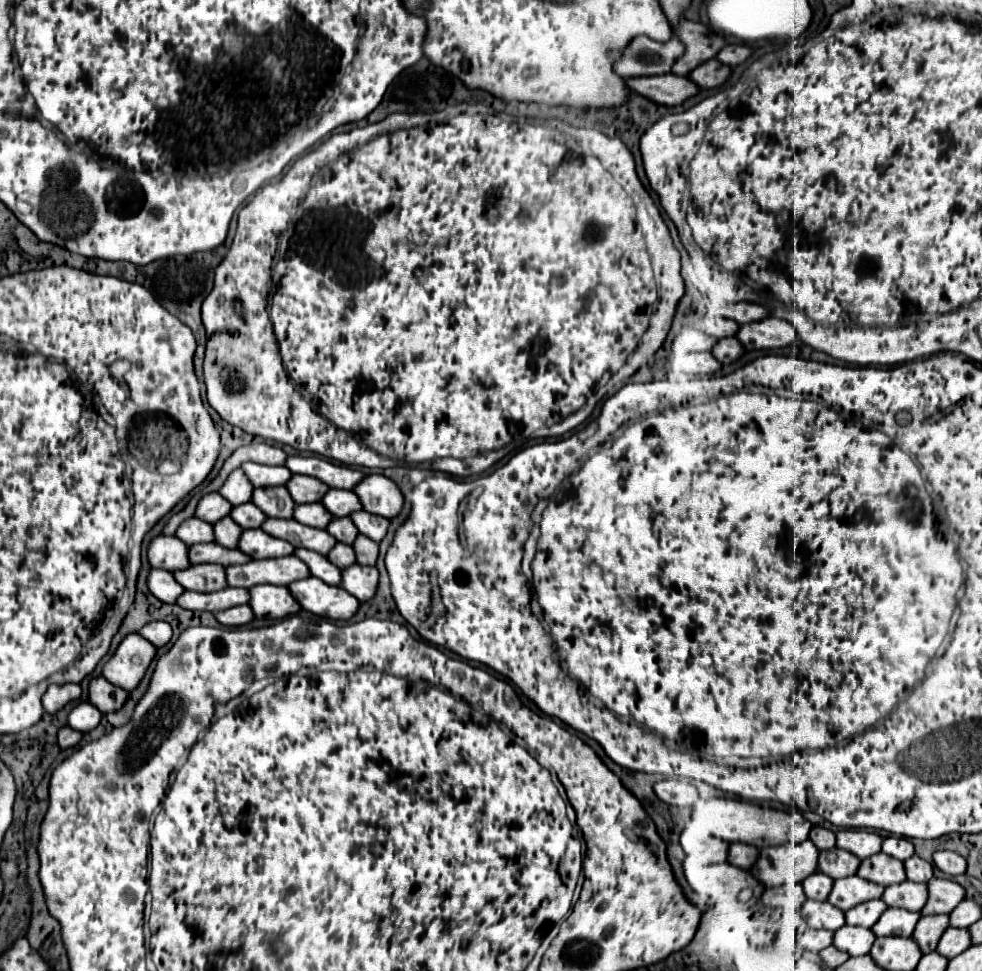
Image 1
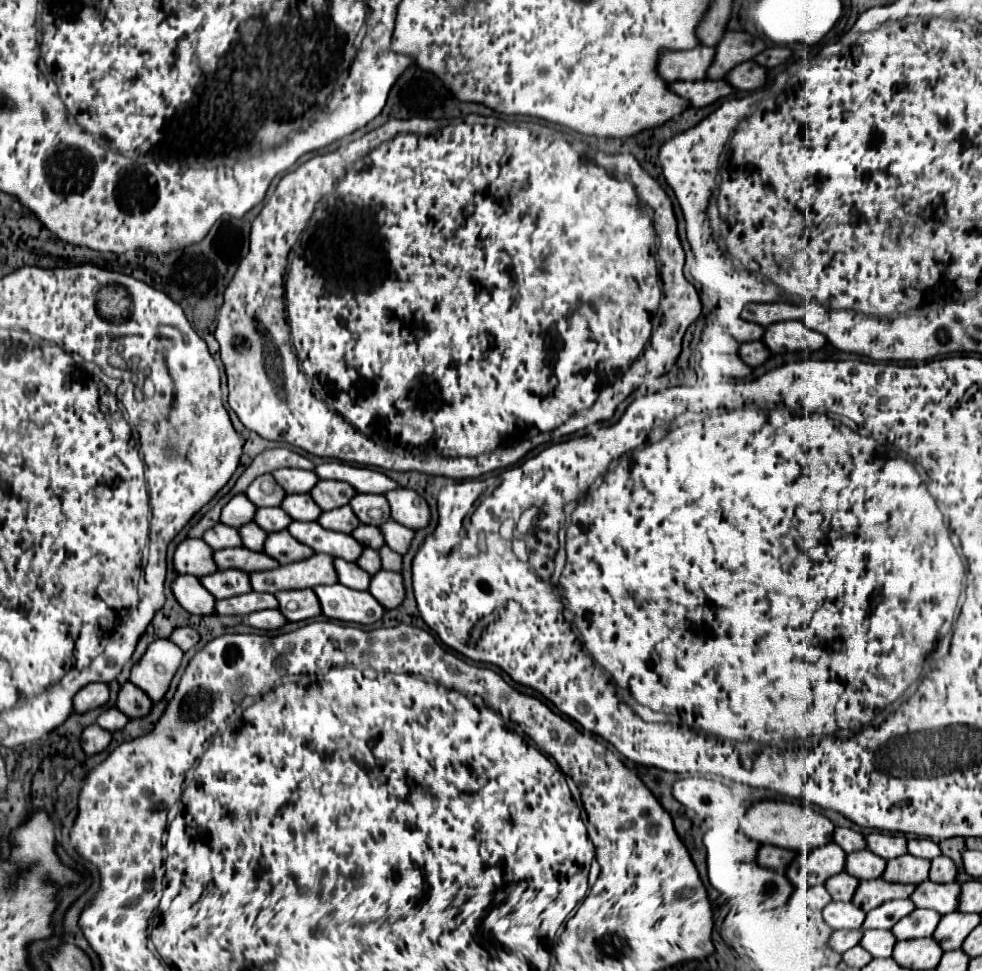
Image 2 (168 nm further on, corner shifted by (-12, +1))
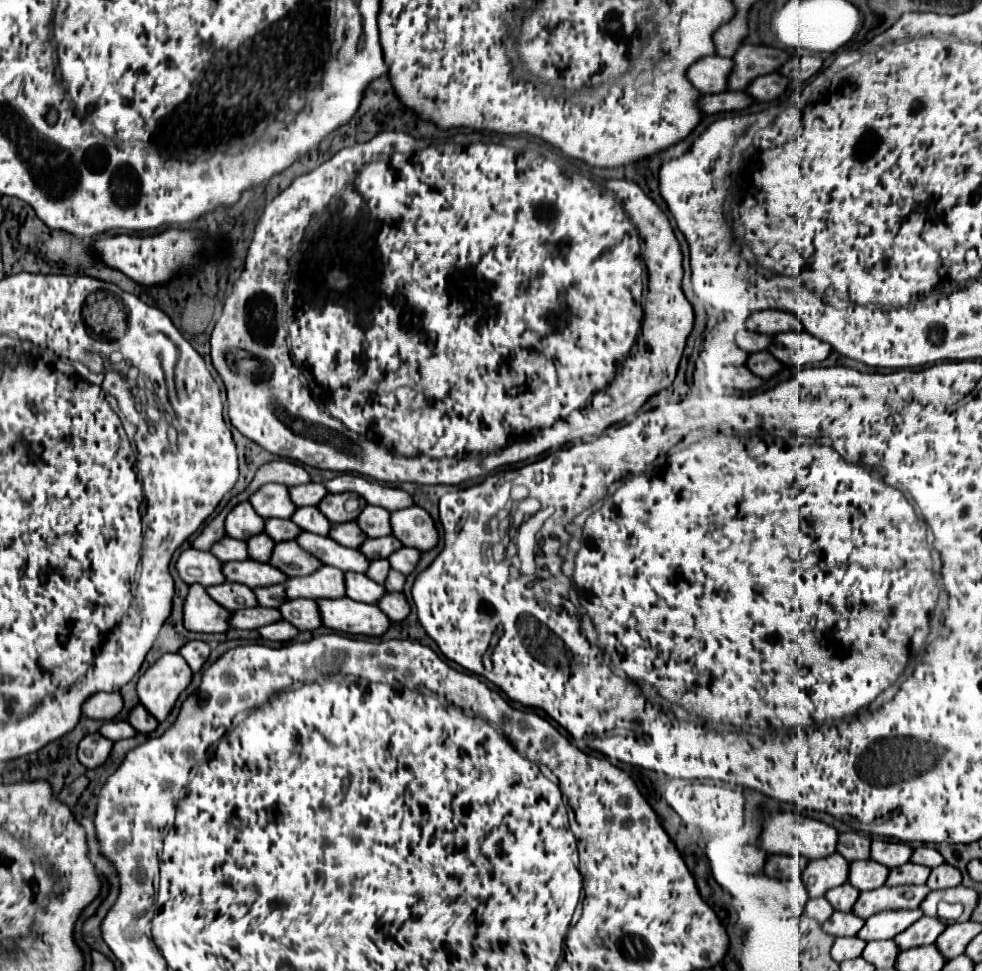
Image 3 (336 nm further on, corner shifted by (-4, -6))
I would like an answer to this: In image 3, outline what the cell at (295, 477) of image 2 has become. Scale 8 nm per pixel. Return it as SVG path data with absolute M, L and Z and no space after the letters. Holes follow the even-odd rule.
M306 483L306 485L298 485L298 487L290 487L290 497L298 507L304 505L318 505L326 495L328 489L324 489L322 483Z

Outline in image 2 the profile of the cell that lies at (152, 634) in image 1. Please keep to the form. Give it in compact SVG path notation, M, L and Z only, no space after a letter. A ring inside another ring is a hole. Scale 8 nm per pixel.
M186 626L186 628L176 628L176 630L170 634L170 638L168 638L168 640L170 640L170 642L174 642L180 650L184 650L184 652L186 652L186 650L190 650L190 648L198 642L198 638L200 638L200 636L198 636L198 632Z

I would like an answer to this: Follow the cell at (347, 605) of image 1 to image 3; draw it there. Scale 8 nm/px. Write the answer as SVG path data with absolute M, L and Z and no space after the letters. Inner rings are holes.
M350 597L320 599L318 607L322 613L324 625L334 631L344 631L350 635L380 637L390 627L390 619L378 605L356 603Z

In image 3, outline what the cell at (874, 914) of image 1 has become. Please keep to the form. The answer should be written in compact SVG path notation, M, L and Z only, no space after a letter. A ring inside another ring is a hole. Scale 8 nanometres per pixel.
M922 909L914 911L888 911L888 913L876 913L870 919L866 919L866 925L860 929L858 937L864 941L874 939L894 939L898 933L908 929L912 923L916 923L922 917Z

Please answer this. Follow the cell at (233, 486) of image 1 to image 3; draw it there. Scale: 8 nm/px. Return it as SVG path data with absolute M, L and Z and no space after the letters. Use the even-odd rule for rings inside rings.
M268 483L268 485L260 487L250 497L250 503L252 503L254 511L264 519L270 519L270 517L290 519L292 511L296 509L296 505L292 505L292 499L288 497L288 489L278 483Z

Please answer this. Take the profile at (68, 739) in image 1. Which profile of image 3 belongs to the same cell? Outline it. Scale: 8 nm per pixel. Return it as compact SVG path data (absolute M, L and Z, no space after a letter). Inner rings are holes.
M100 733L86 735L78 745L78 759L80 759L80 763L84 767L96 769L108 759L108 755L112 751L112 745L114 743L110 739L106 739L106 737L102 737Z

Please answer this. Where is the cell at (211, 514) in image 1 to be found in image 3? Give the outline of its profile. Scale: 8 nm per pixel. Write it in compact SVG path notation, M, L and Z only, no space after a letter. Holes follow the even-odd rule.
M248 501L236 505L226 519L226 533L234 539L248 539L264 531L264 519L252 509Z

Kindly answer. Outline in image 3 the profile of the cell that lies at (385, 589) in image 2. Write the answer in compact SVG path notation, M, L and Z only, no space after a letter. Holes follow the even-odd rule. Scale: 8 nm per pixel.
M386 593L378 607L390 617L390 621L404 621L410 615L410 605L402 593Z

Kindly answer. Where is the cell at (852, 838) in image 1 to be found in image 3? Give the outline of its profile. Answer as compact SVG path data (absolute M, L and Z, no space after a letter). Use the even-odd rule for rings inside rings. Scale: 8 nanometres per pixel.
M882 839L872 841L872 859L890 869L908 863L910 857L912 857L912 845L908 843L894 843Z

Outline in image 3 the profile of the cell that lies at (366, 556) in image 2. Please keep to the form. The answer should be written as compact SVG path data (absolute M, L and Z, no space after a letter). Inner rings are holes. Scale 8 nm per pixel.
M376 559L370 563L370 569L368 569L368 577L376 583L384 583L386 577L388 577L388 571L390 571L390 563L388 559Z

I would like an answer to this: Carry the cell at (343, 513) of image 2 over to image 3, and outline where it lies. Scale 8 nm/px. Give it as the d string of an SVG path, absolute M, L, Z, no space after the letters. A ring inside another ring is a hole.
M352 521L352 523L332 525L330 537L332 537L334 541L338 541L340 545L344 545L344 547L352 547L352 549L358 549L358 547L368 539L368 535L366 535L354 521Z

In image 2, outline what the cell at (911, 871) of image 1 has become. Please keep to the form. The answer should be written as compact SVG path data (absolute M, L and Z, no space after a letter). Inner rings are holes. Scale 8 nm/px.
M938 856L932 860L930 866L930 880L932 882L954 882L956 866L948 856Z

